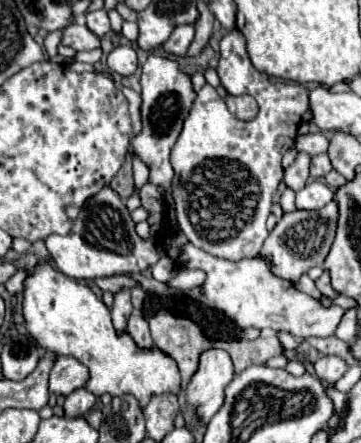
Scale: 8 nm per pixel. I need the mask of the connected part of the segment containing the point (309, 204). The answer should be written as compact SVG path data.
M310 182L300 192L296 192L296 208L300 210L320 210L334 198L334 190L324 182Z

